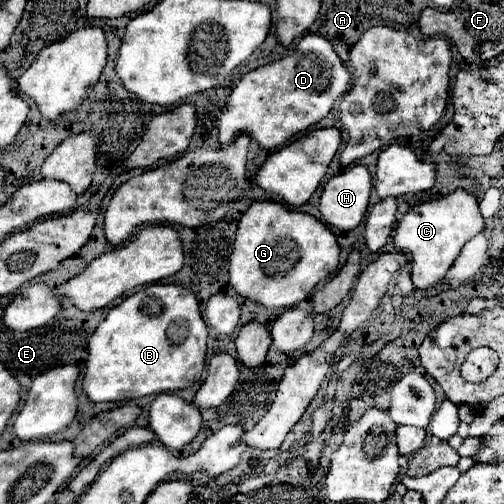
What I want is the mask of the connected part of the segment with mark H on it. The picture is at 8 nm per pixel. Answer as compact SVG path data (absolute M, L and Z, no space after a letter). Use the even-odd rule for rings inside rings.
M362 164L350 166L330 178L320 198L320 214L324 222L342 232L354 230L368 210L370 190L372 176Z

